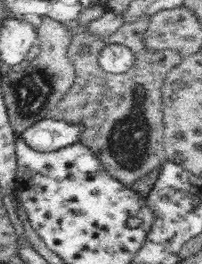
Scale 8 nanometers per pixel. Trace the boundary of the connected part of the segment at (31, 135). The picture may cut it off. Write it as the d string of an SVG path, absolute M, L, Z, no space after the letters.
M50 117L31 124L21 136L33 150L54 152L79 143L81 129L81 125Z

